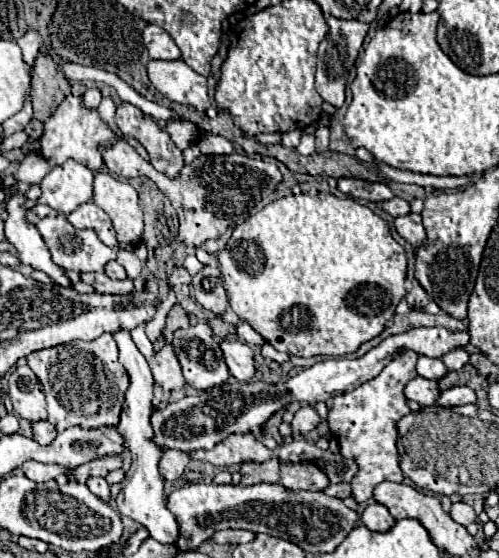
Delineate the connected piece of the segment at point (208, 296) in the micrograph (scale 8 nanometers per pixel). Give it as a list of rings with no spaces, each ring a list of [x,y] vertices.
[[[205,266],[201,272],[197,272],[193,276],[191,284],[193,284],[193,296],[203,308],[211,310],[217,316],[221,316],[225,312],[227,294],[225,294],[225,288],[221,282],[219,268]]]

